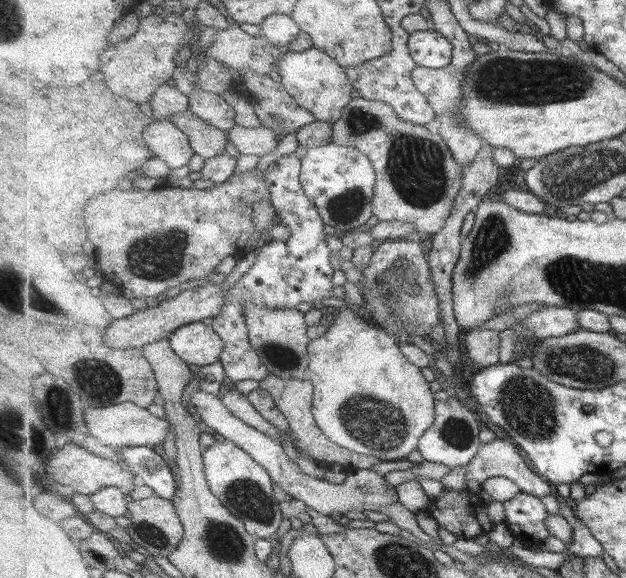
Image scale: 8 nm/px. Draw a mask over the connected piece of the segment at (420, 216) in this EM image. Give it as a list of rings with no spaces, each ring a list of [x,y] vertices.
[[[362,96],[346,106],[332,127],[332,142],[358,147],[372,161],[377,174],[372,202],[374,216],[379,221],[412,223],[414,232],[430,236],[442,231],[464,185],[464,167],[456,161],[441,135],[430,134],[425,125],[401,119],[390,103]]]

